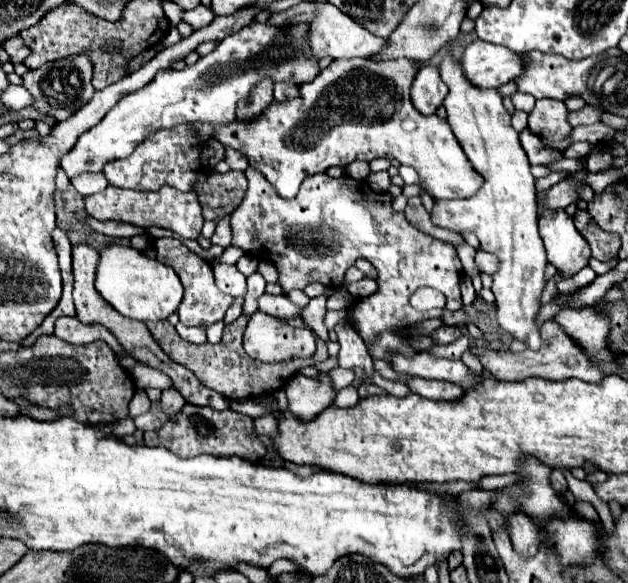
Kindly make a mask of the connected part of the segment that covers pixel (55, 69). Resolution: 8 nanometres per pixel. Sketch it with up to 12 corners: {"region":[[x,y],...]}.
{"region":[[86,52],[28,70],[34,106],[58,122],[94,94]]}

